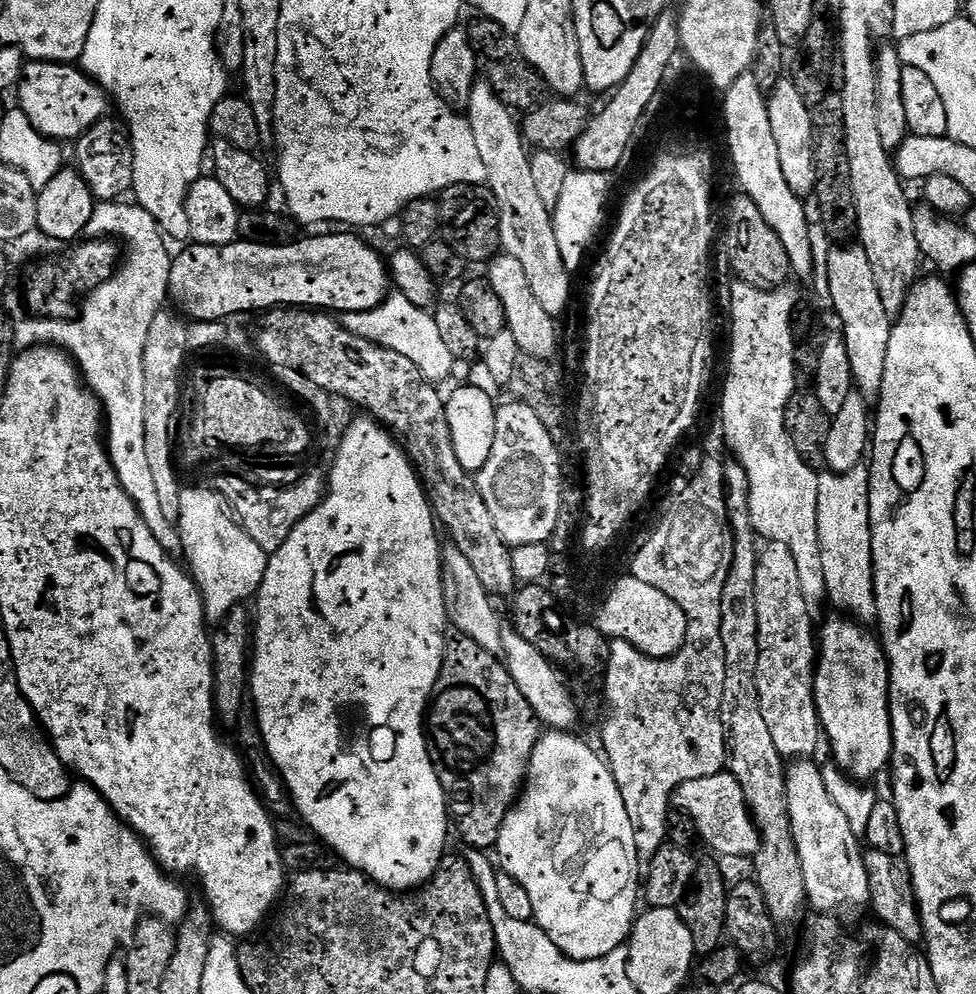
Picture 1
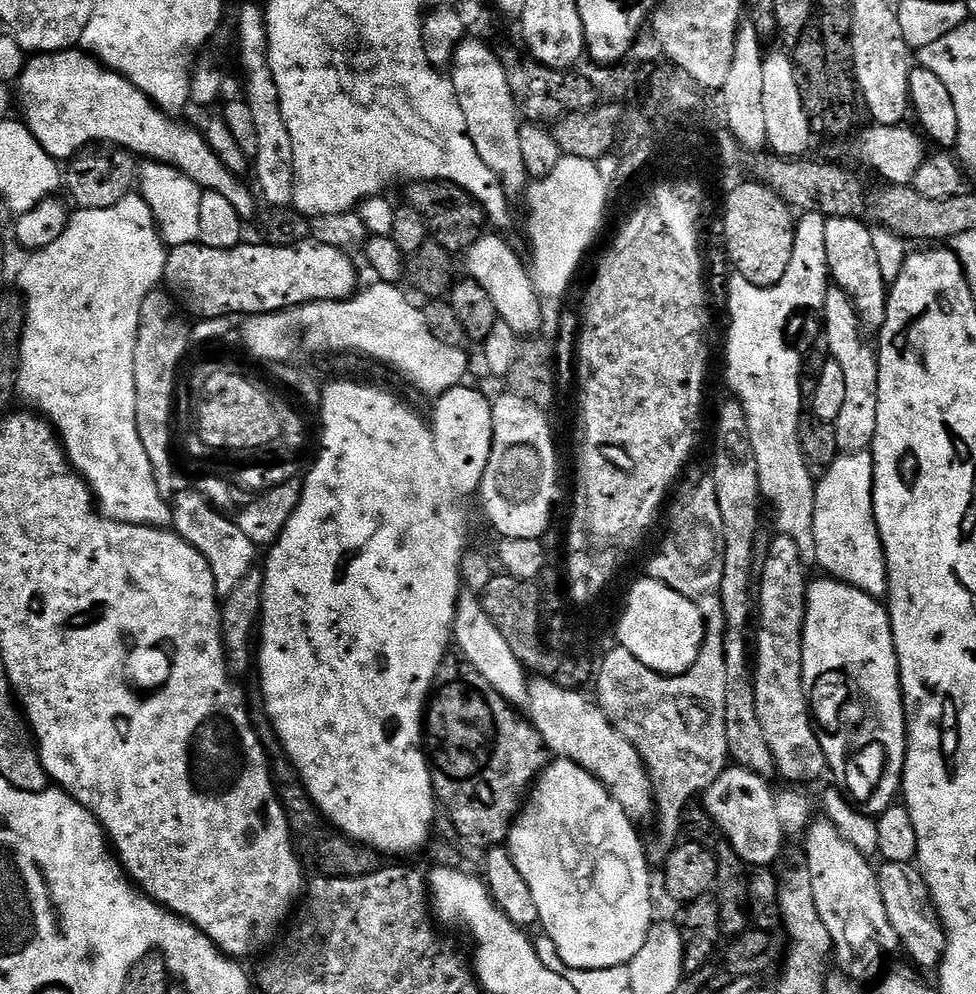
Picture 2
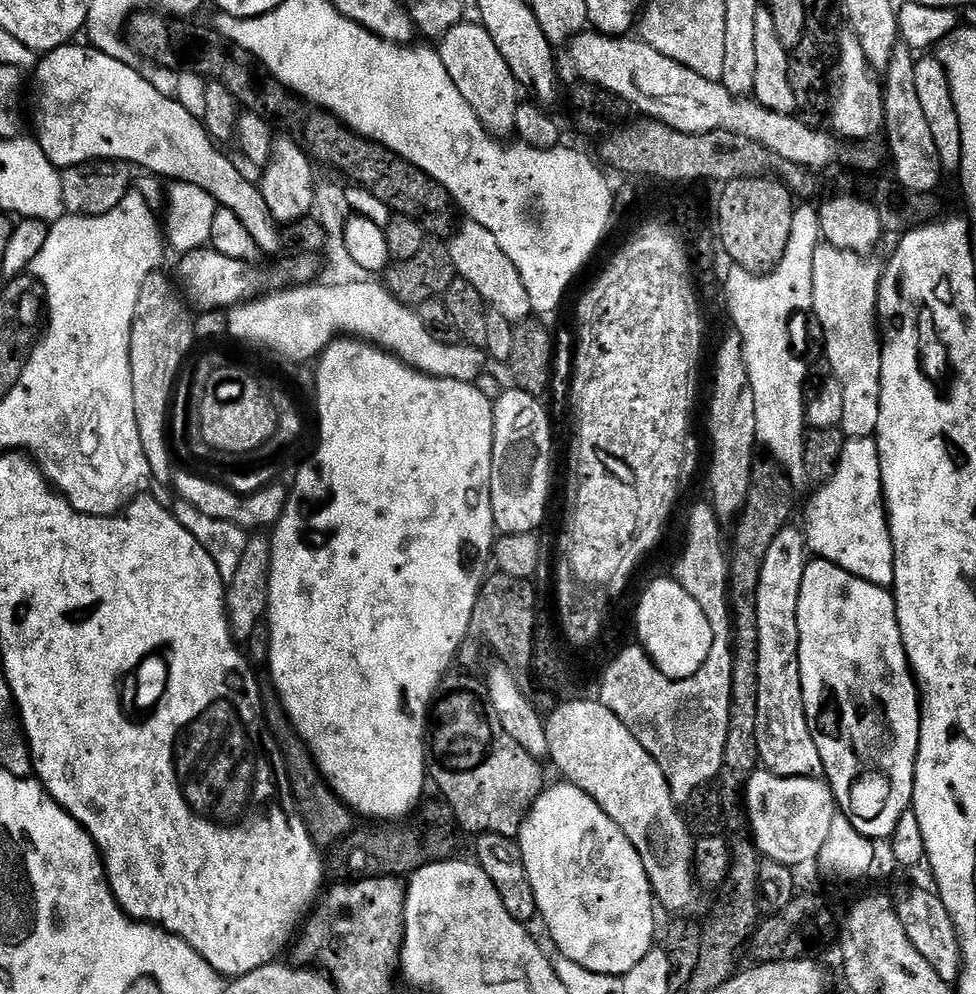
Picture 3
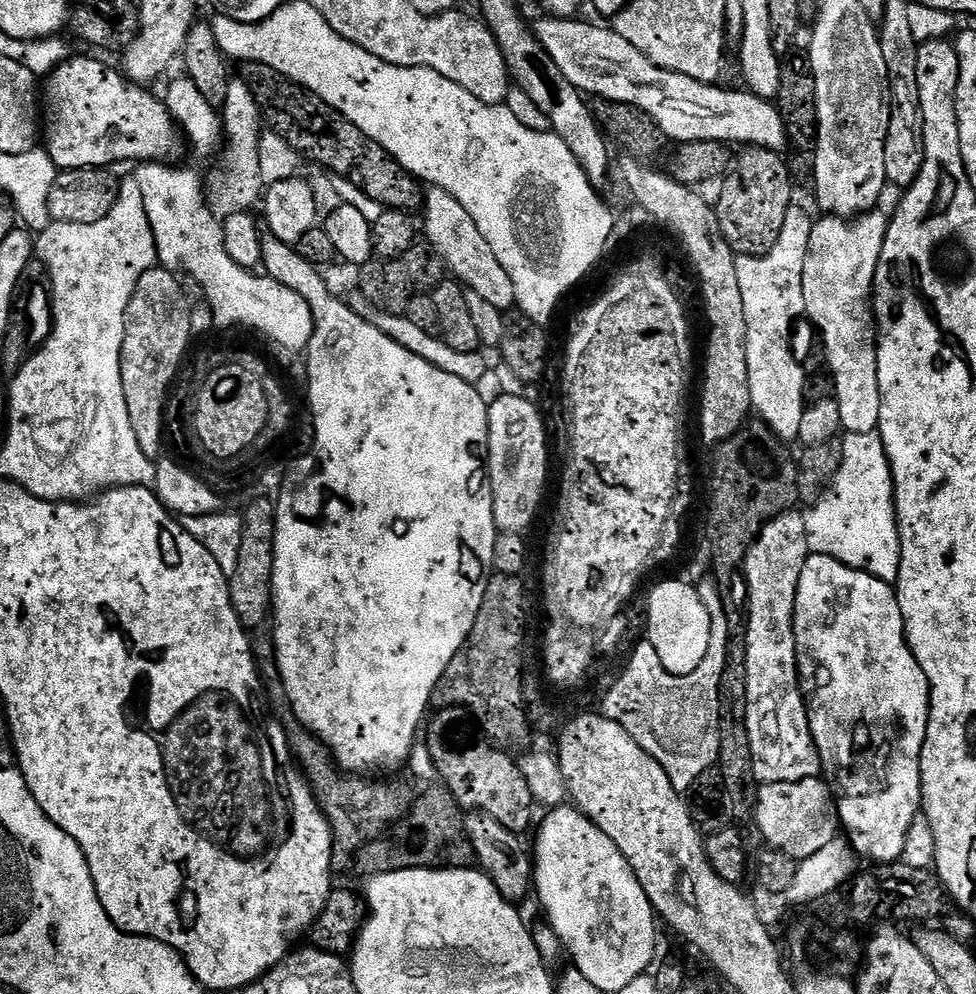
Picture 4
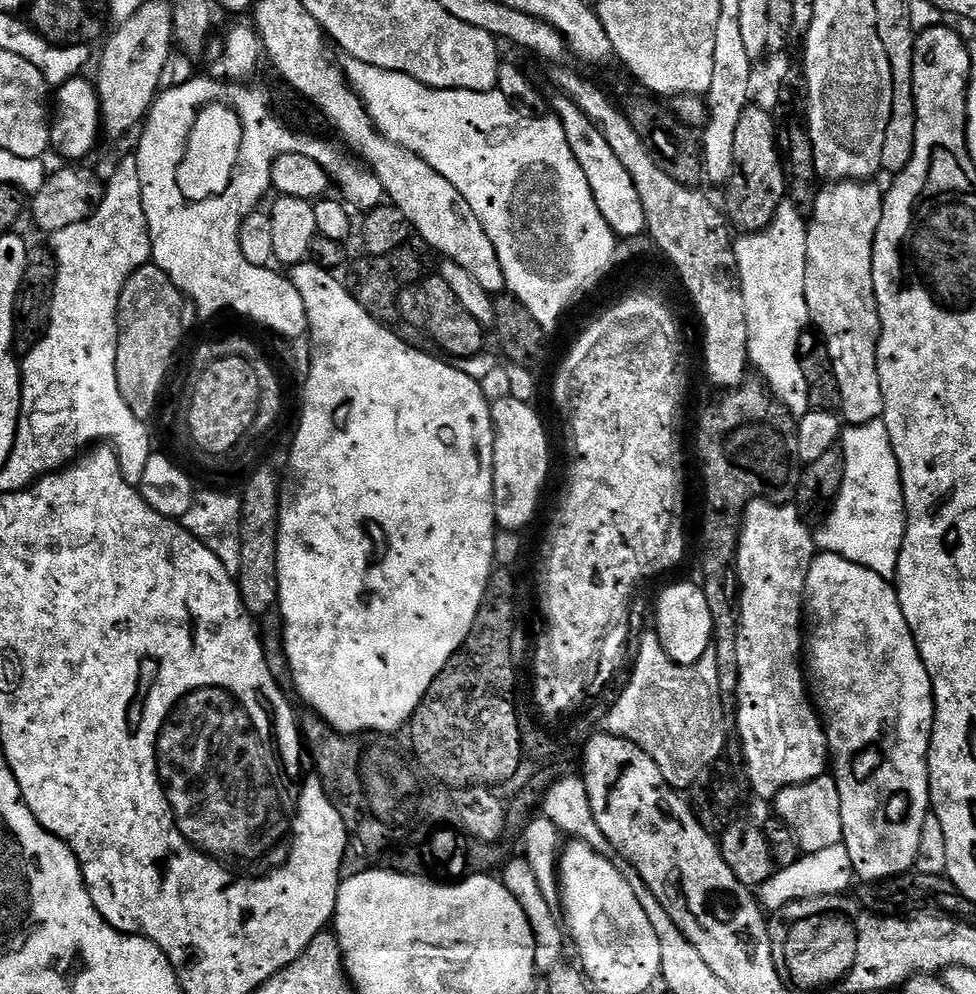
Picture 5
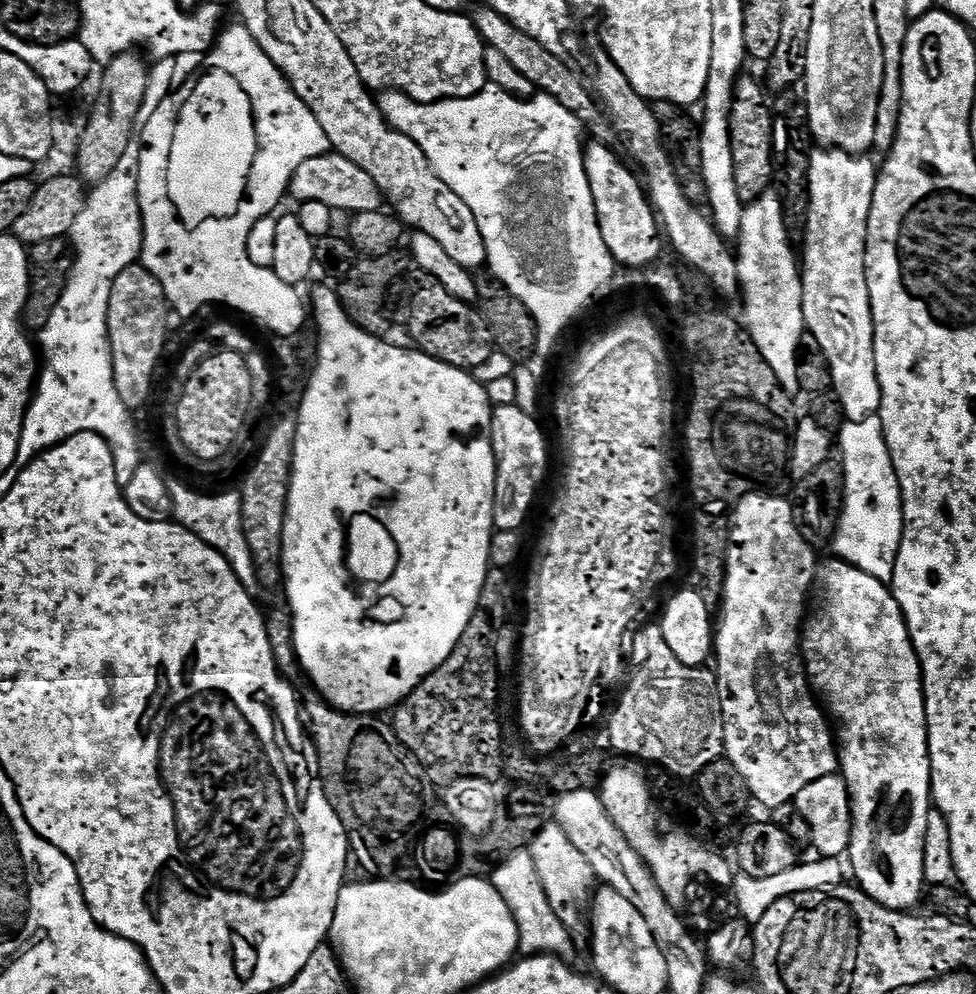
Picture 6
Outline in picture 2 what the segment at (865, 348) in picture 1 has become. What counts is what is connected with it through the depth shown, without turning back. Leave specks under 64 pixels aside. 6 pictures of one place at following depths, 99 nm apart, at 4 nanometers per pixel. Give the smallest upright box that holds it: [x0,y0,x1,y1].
[826,219,889,334]

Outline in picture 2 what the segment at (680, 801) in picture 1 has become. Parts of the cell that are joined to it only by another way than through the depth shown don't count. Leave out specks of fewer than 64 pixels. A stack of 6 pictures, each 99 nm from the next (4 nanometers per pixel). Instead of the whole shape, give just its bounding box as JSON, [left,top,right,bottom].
[702,766,810,869]

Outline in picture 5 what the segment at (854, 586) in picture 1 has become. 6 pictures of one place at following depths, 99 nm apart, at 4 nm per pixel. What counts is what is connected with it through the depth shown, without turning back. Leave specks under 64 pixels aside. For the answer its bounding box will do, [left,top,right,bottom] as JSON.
[814,419,906,582]

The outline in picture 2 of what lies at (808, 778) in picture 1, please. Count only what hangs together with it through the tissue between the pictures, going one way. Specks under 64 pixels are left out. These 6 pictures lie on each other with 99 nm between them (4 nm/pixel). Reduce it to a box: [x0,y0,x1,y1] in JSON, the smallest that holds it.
[802,818,898,974]

